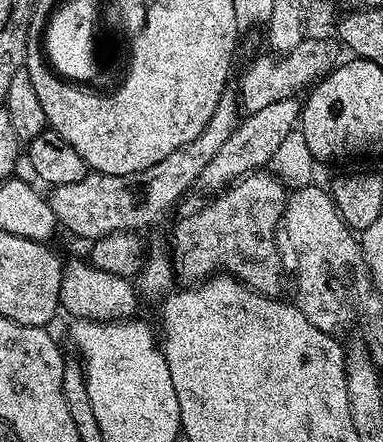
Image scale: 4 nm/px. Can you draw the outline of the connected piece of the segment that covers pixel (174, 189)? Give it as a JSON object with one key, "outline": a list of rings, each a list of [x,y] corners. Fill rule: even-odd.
{"outline":[[[229,87],[221,95],[221,99],[217,99],[217,108],[213,110],[209,123],[205,123],[205,131],[201,131],[197,139],[185,143],[185,147],[177,147],[173,155],[165,155],[161,163],[128,177],[91,171],[78,183],[54,186],[50,190],[49,200],[58,224],[63,229],[67,228],[69,232],[76,233],[79,237],[89,237],[88,239],[111,236],[119,232],[135,233],[149,228],[191,188],[196,188],[201,171],[209,167],[213,155],[221,151],[221,146],[228,141],[229,135],[233,135],[240,120],[239,94]]]}

